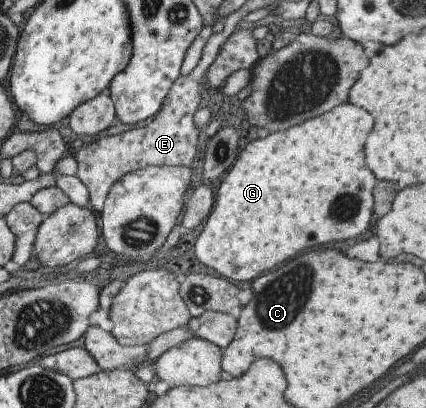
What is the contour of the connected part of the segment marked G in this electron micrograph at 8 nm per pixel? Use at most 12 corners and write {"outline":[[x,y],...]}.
{"outline":[[372,118],[248,142],[193,244],[244,282],[360,236]]}

